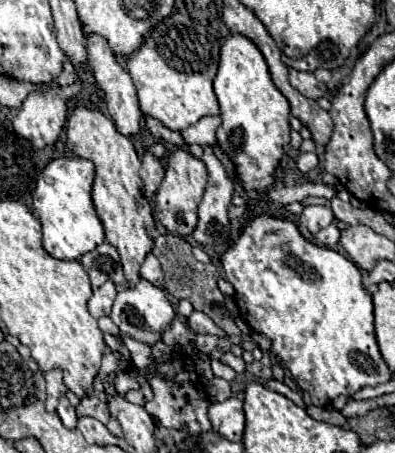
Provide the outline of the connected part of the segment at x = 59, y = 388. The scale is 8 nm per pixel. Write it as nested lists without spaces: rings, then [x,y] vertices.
[[[51,370],[45,372],[45,382],[47,382],[47,410],[55,412],[59,398],[67,392],[63,380],[61,380],[61,370]]]

